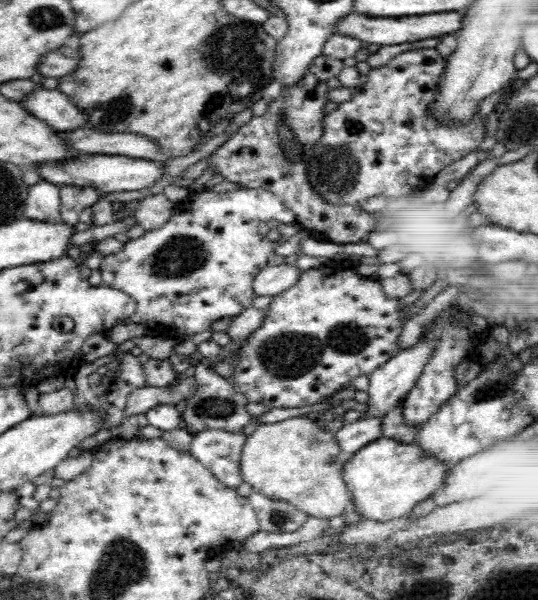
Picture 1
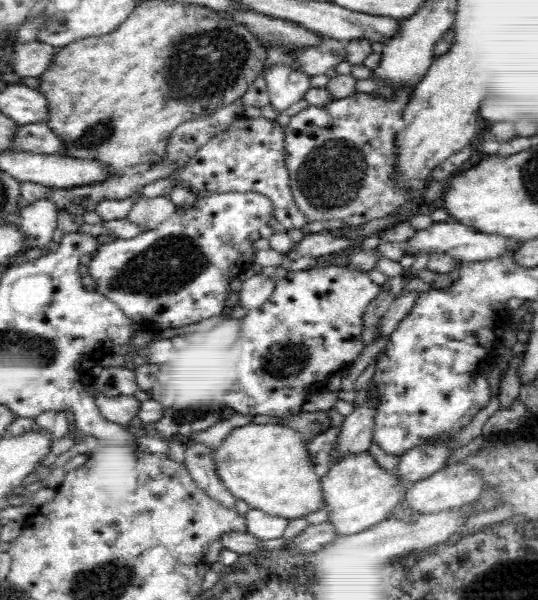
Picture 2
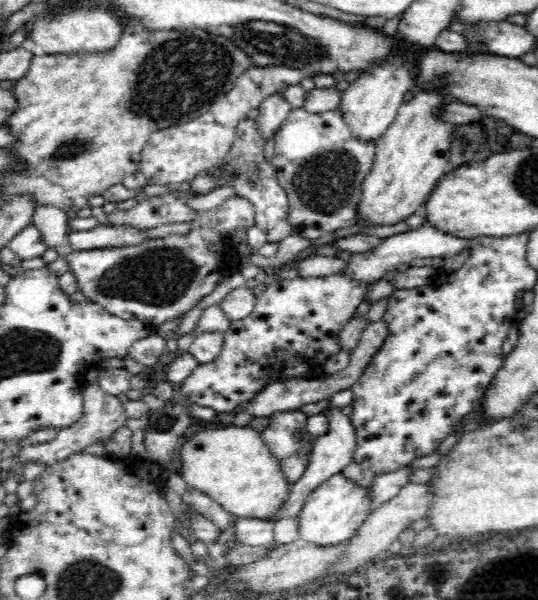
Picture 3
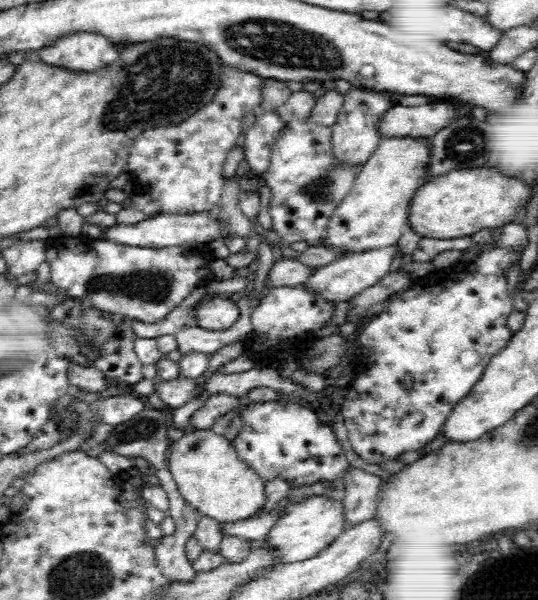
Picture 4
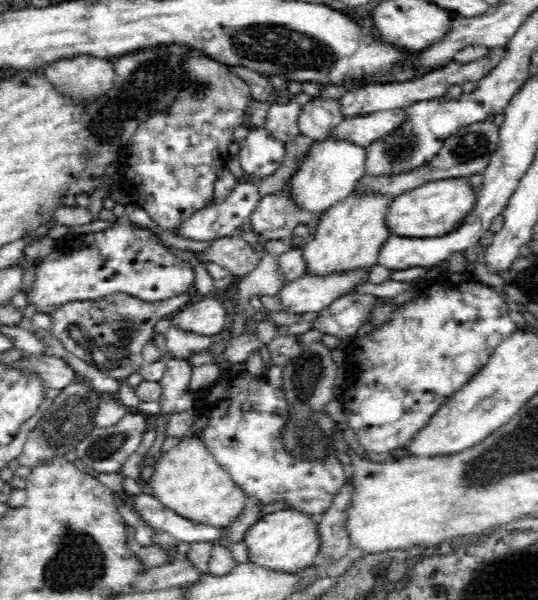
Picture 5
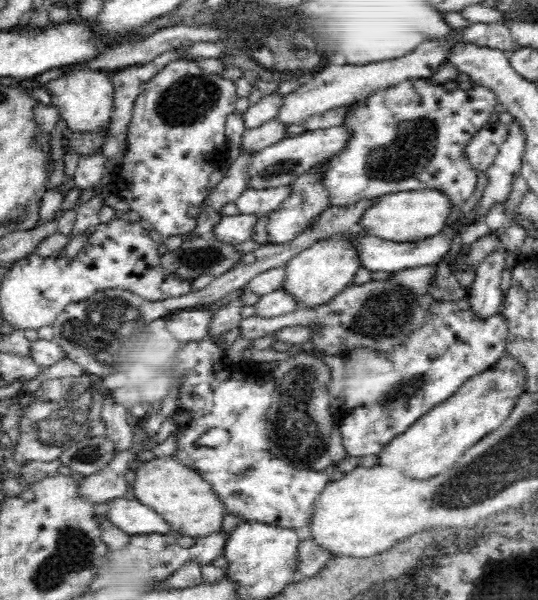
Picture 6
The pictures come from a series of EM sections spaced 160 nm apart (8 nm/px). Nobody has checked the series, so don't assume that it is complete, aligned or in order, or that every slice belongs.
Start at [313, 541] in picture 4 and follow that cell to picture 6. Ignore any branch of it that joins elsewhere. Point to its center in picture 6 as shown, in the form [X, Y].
[261, 559]

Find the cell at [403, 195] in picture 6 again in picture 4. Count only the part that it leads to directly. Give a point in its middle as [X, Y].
[455, 206]

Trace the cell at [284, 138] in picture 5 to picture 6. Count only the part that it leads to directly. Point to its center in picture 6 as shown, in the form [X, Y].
[256, 140]

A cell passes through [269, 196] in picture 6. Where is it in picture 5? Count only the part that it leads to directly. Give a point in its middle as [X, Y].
[209, 224]

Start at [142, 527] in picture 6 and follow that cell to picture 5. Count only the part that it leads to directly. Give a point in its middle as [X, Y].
[160, 518]

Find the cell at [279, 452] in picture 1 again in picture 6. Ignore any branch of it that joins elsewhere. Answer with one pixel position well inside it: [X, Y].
[175, 492]

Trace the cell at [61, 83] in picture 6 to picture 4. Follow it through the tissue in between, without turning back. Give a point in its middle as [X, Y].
[84, 52]

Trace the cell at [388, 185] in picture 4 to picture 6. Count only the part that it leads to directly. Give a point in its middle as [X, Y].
[313, 277]

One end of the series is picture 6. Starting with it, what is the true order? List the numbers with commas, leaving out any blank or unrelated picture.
6, 5, 4, 3, 2, 1

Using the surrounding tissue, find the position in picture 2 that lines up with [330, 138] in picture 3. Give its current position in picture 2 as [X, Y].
[330, 138]

